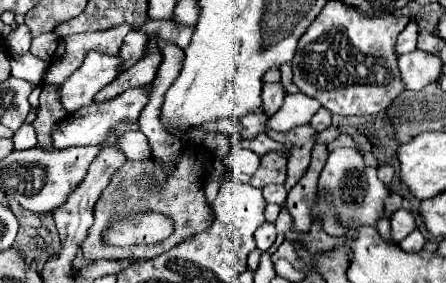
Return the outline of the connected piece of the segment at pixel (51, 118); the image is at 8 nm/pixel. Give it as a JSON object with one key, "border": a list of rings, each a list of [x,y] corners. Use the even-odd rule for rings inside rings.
{"border":[[[44,85],[40,93],[40,109],[36,121],[32,123],[38,137],[38,149],[54,151],[52,147],[52,131],[60,119],[66,119],[68,111],[60,103],[60,87],[58,85]]]}

